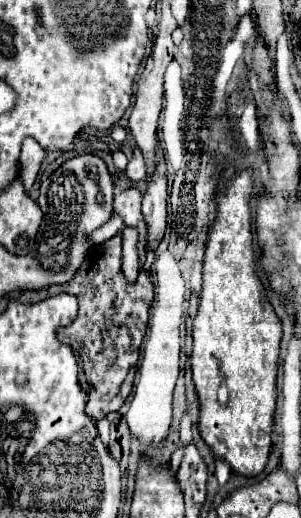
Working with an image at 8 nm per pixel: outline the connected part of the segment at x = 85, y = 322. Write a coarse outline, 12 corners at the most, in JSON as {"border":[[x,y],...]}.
{"border":[[122,234],[94,246],[62,292],[58,340],[82,360],[94,420],[122,408],[154,300],[122,272]]}

